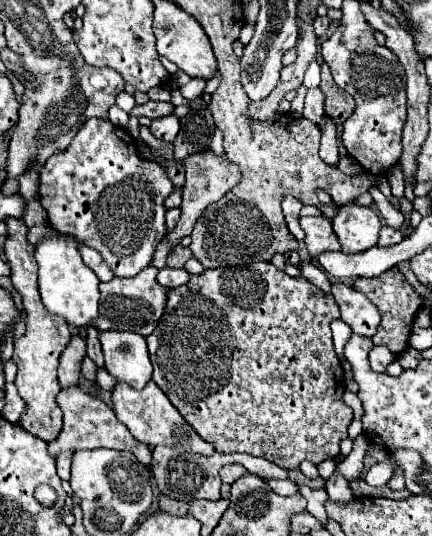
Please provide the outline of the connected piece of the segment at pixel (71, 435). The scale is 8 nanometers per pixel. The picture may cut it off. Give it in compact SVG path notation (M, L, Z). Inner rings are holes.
M68 388L58 394L58 406L64 412L64 428L56 440L48 442L48 452L50 456L58 456L62 452L76 452L76 450L92 450L92 448L112 448L112 450L126 450L132 452L144 466L150 464L152 460L152 450L150 446L138 442L130 430L116 418L112 408L104 404L100 398L82 392L80 388Z

